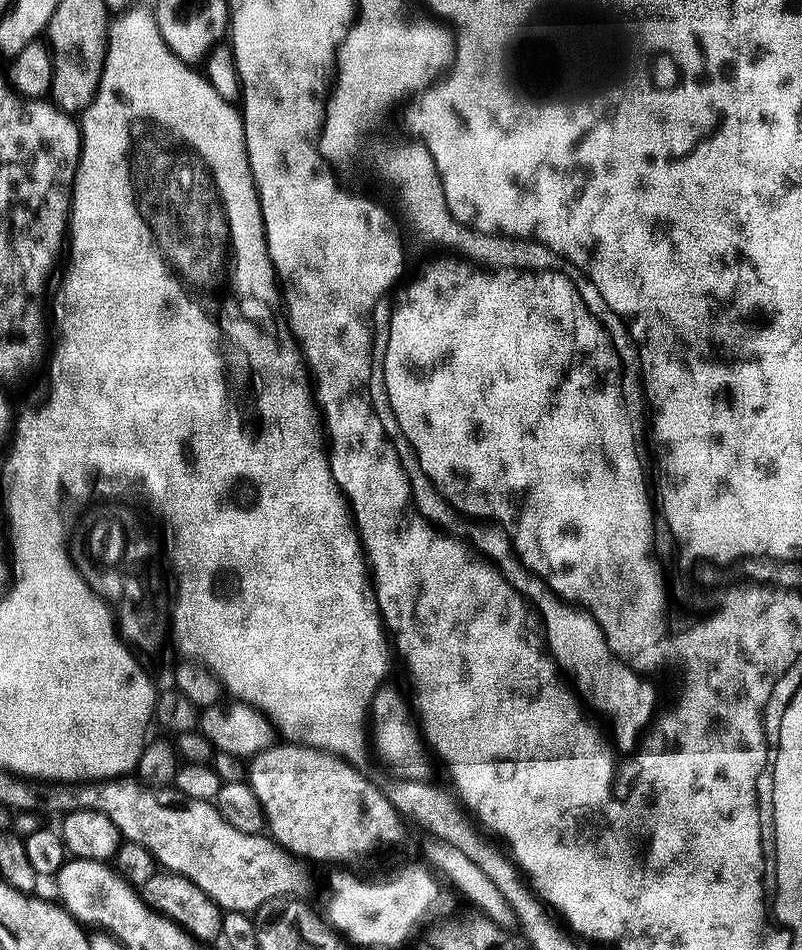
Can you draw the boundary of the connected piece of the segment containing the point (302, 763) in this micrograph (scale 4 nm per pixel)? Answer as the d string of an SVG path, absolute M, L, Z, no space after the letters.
M276 742L264 749L262 752L256 753L251 757L250 763L246 768L246 783L252 787L254 794L258 798L258 802L264 811L264 823L266 825L267 835L271 836L277 844L291 852L297 858L308 860L337 860L340 864L348 864L351 860L360 860L363 856L368 856L371 852L376 852L379 848L388 848L391 844L396 844L404 836L405 825L402 823L402 817L397 812L395 806L385 798L383 791L379 787L376 788L363 776L361 769L355 764L349 764L340 756L335 756L329 752L323 752L317 748L308 748L305 744L290 744L287 742Z

